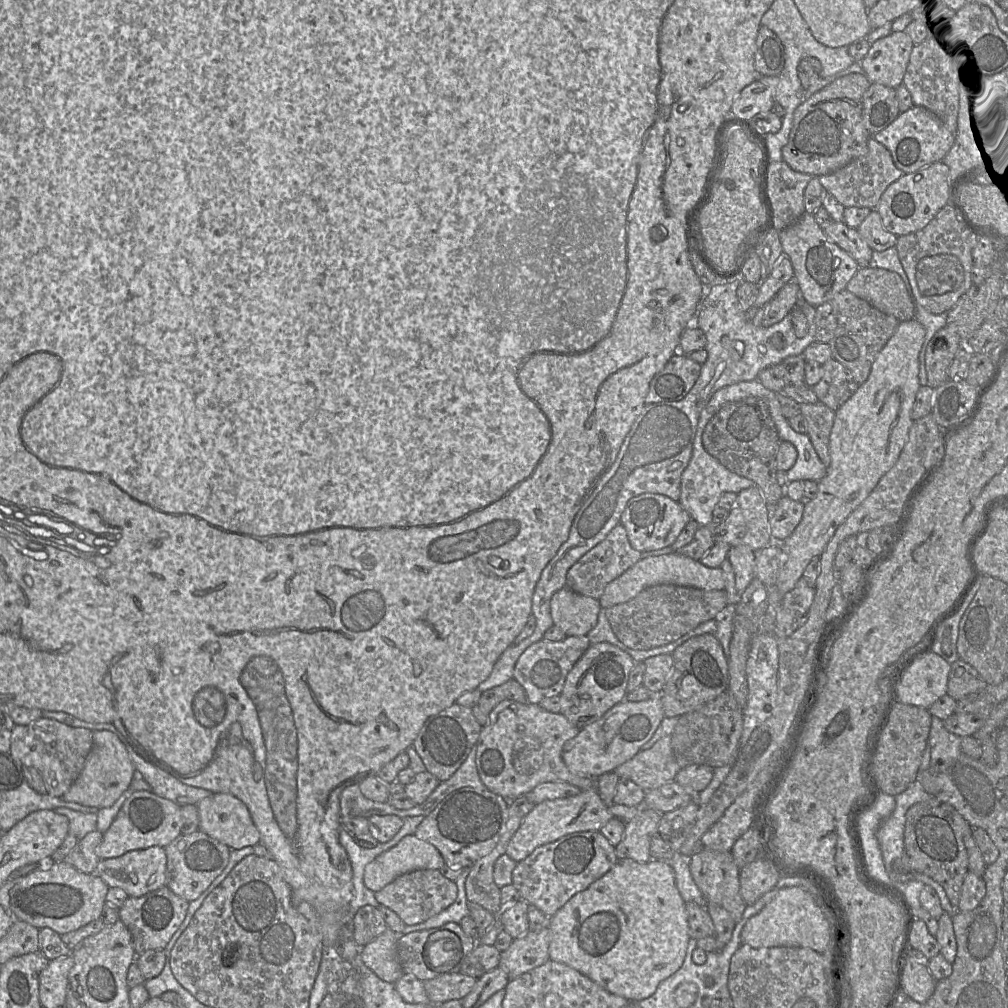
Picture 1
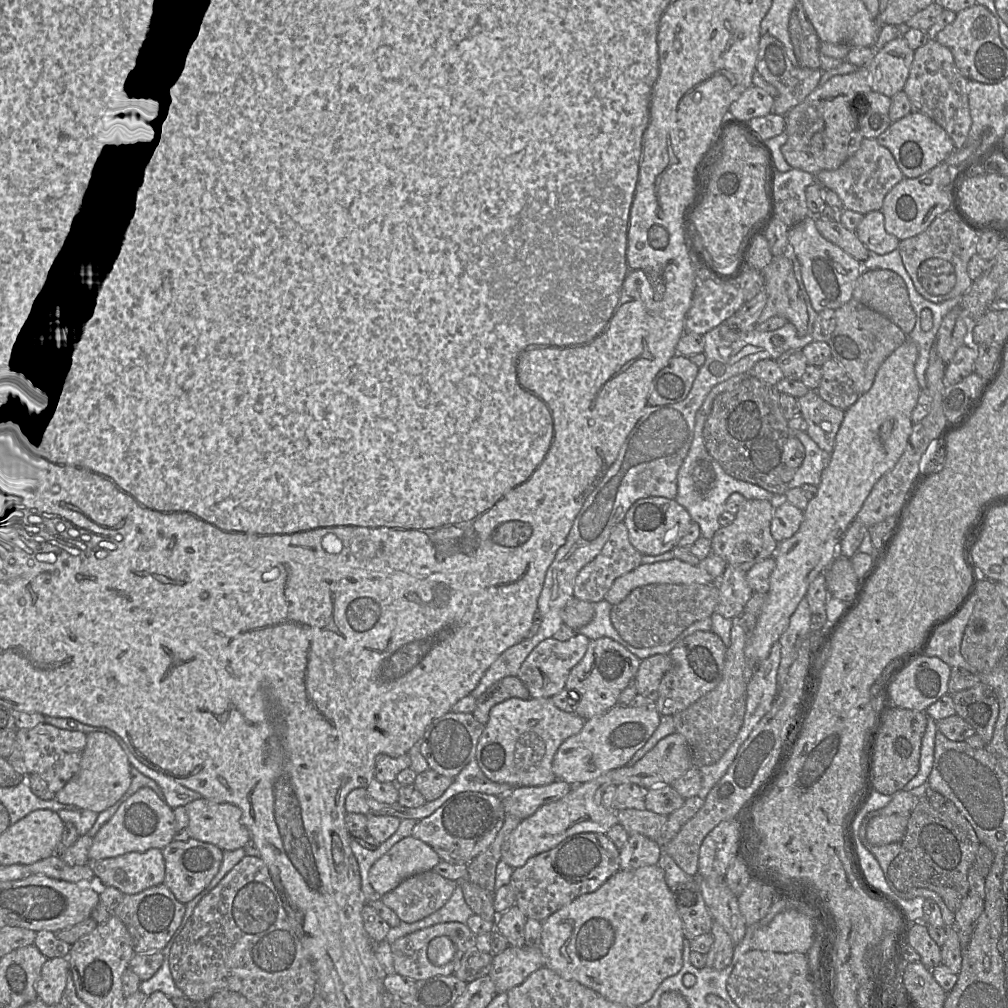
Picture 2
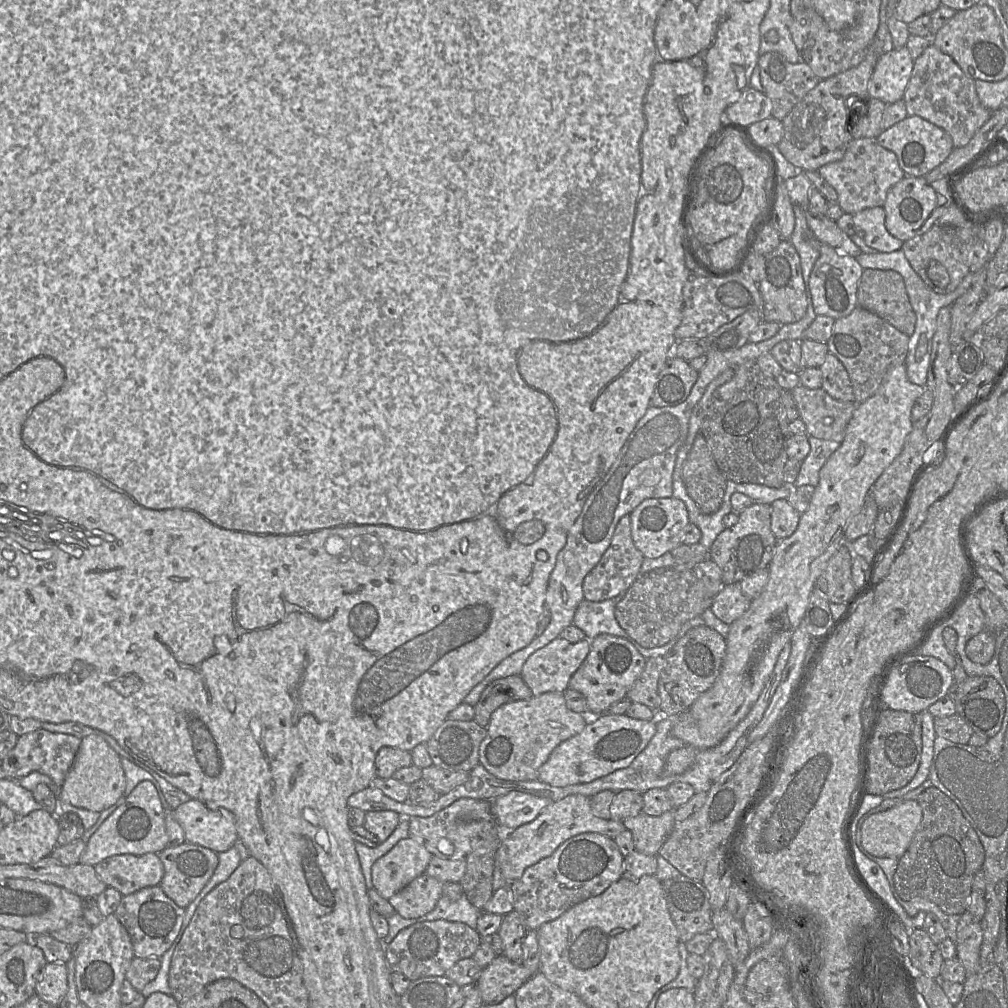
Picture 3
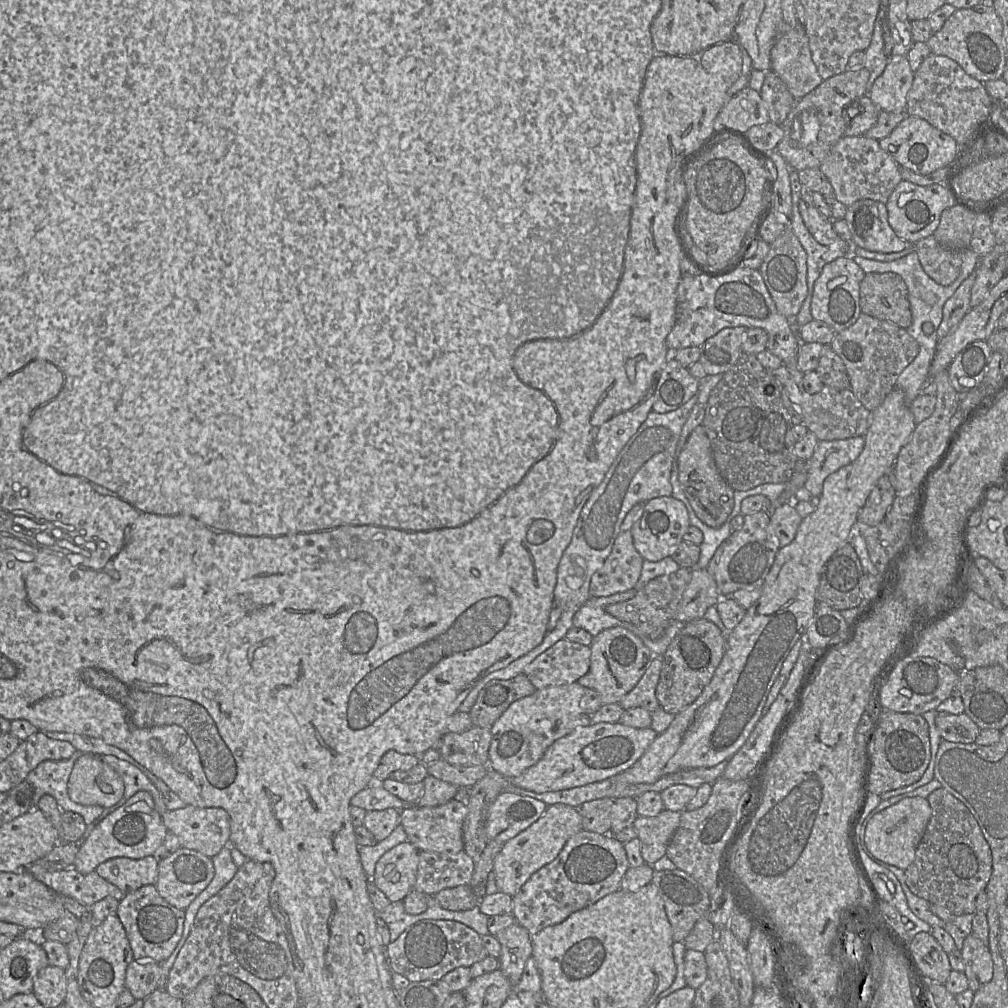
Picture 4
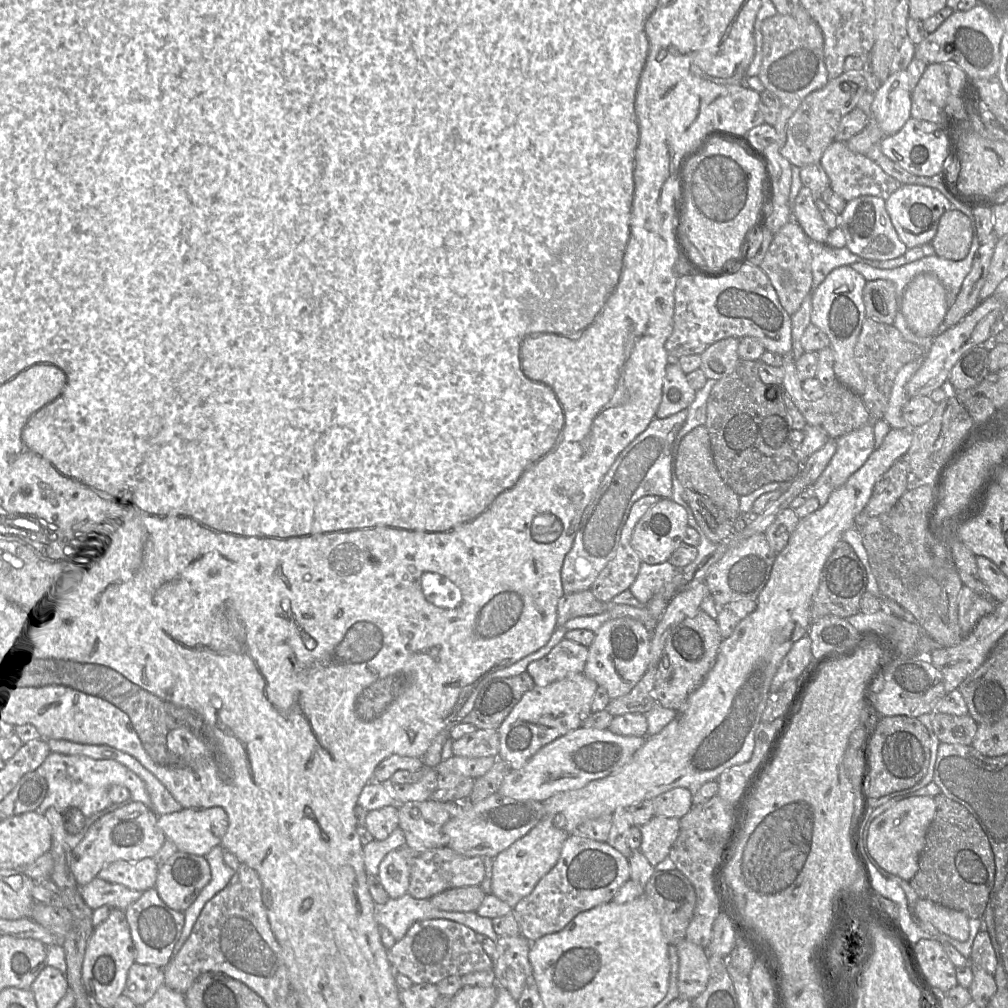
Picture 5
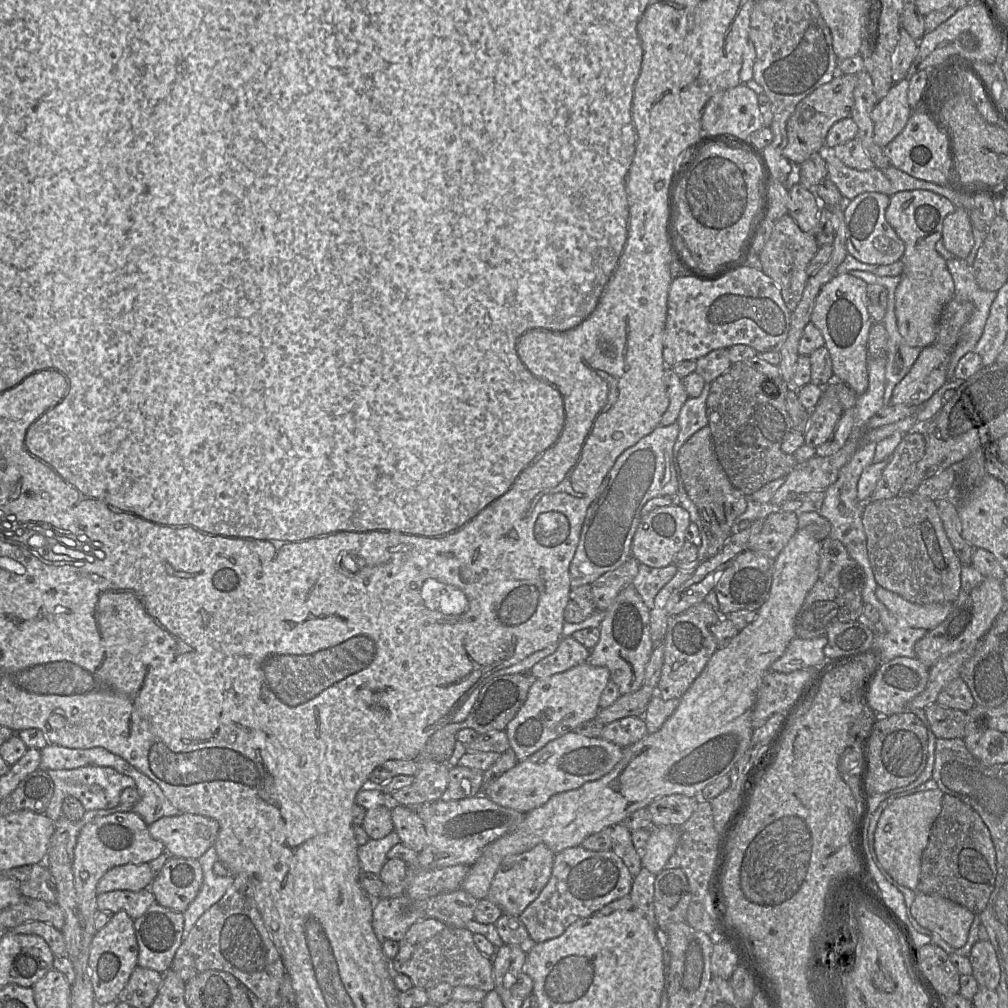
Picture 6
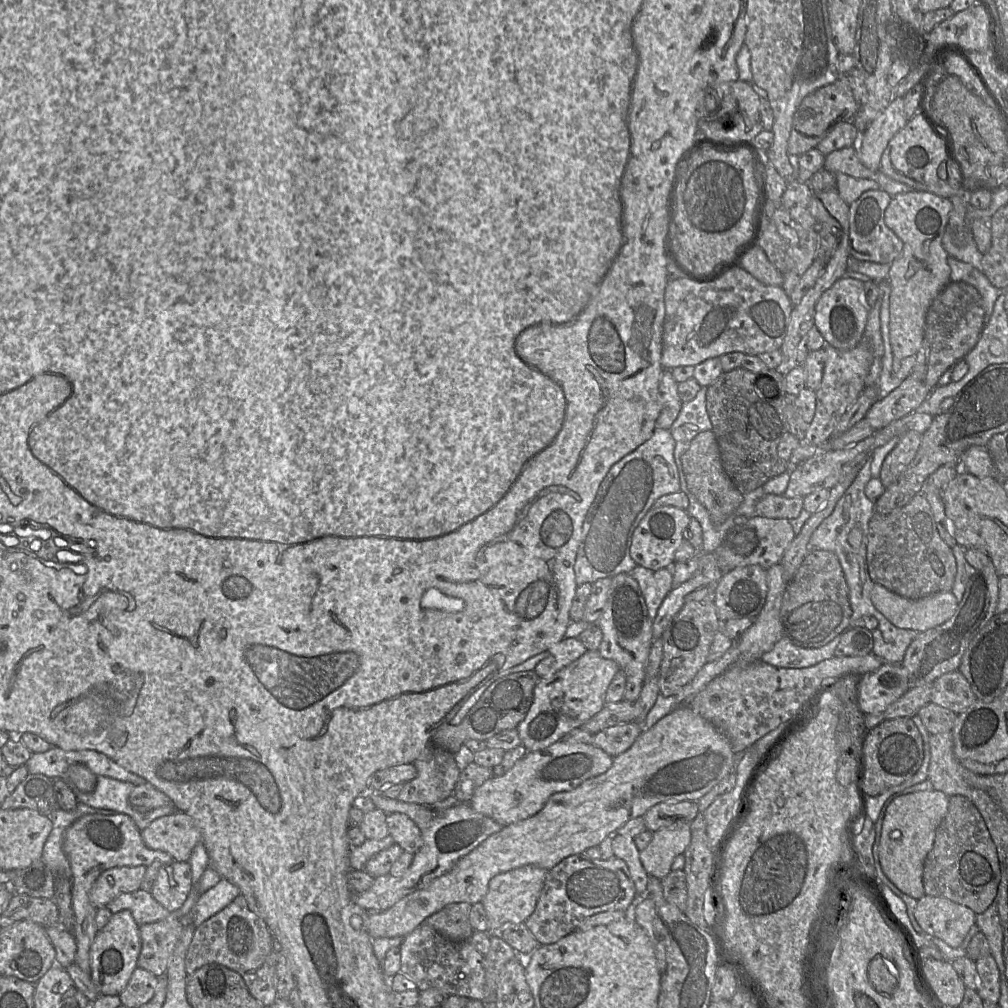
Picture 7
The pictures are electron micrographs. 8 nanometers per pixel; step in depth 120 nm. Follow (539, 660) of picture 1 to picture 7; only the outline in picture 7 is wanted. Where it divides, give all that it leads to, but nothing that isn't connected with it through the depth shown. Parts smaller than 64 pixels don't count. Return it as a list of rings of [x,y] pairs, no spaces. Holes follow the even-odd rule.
[[[564,638],[548,651],[549,655],[534,669],[540,678],[552,676],[584,655],[587,649],[578,638]]]

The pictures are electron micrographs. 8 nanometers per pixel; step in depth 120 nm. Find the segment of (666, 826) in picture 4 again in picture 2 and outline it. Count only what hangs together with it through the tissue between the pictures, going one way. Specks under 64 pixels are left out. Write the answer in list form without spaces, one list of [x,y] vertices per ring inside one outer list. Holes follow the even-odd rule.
[[[623,809],[616,811],[618,823],[630,834],[642,834],[659,844],[659,836],[667,822],[667,816],[647,809]]]

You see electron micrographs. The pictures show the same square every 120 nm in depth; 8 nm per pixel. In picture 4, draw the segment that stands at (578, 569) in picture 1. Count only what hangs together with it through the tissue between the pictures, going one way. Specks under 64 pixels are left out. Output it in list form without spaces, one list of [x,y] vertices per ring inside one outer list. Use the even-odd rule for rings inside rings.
[[[637,504],[625,516],[611,553],[603,566],[591,577],[590,597],[606,597],[631,589],[636,590],[643,558],[634,548],[632,526],[643,507],[644,504]]]

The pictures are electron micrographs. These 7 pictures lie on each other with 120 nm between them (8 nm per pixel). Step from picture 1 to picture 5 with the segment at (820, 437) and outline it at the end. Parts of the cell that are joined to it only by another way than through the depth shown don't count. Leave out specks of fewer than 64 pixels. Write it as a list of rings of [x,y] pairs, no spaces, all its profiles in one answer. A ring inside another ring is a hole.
[[[808,294],[797,312],[791,315],[792,348],[788,353],[783,355],[782,368],[784,369],[784,379],[782,385],[786,390],[786,393],[804,416],[807,425],[822,428],[829,438],[837,439],[838,437],[848,434],[871,422],[871,416],[867,411],[861,396],[852,392],[838,381],[835,381],[828,386],[824,386],[824,394],[817,400],[810,401],[803,396],[803,381],[798,377],[797,362],[805,352],[801,345],[801,339],[807,326],[811,324],[811,309],[812,294]]]

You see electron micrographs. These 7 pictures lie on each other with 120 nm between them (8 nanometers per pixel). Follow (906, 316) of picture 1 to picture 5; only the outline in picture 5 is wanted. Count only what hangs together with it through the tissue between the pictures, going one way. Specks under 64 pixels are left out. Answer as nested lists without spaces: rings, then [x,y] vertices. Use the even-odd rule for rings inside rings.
[[[890,280],[867,281],[863,288],[866,316],[887,325],[893,325],[897,313],[895,285]]]

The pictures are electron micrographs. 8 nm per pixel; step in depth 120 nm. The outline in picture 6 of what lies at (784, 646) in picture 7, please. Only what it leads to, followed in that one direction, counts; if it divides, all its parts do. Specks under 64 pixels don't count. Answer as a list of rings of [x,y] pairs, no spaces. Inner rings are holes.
[[[827,636],[814,639],[795,637],[789,643],[784,654],[772,663],[770,670],[790,673],[799,669],[817,667],[828,659],[823,652],[827,642]]]

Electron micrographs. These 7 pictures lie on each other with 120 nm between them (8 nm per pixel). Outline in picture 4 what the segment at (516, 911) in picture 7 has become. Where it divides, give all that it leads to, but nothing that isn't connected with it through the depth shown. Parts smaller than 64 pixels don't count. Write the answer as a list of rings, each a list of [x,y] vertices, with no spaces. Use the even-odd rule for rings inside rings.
[[[561,803],[548,806],[536,822],[502,845],[493,867],[498,891],[514,897],[531,875],[552,862],[568,839],[581,830],[578,808]]]

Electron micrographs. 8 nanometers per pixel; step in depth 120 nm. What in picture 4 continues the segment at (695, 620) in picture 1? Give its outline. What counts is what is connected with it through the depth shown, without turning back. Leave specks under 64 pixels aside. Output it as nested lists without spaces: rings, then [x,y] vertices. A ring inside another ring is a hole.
[[[679,568],[676,572],[650,580],[636,590],[635,596],[628,601],[615,603],[605,608],[611,616],[637,627],[650,640],[663,636],[670,622],[676,621],[676,613],[683,593],[691,580],[691,569]]]

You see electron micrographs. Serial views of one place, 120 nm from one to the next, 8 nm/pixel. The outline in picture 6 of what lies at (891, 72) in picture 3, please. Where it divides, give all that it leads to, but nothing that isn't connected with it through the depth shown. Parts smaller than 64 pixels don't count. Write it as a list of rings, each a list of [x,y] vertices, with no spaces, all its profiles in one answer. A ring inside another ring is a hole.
[[[907,79],[894,83],[872,110],[874,141],[882,148],[904,129],[913,113],[908,103],[908,87]]]

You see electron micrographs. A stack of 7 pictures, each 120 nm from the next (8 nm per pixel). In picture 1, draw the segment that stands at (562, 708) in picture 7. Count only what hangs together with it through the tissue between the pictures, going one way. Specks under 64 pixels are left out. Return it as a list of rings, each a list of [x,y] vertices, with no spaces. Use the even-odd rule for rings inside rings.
[[[500,702],[490,712],[476,743],[476,766],[482,783],[508,801],[526,795],[545,782],[567,782],[581,790],[596,788],[595,779],[572,773],[562,759],[563,745],[579,730],[561,713],[551,713],[539,704]]]

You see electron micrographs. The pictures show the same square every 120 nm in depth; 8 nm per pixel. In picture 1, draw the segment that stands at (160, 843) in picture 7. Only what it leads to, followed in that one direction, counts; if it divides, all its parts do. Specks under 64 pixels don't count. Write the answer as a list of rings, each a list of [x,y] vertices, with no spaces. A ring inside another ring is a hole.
[[[213,793],[196,804],[200,816],[199,830],[232,849],[254,846],[260,842],[260,832],[247,805],[230,793]]]

